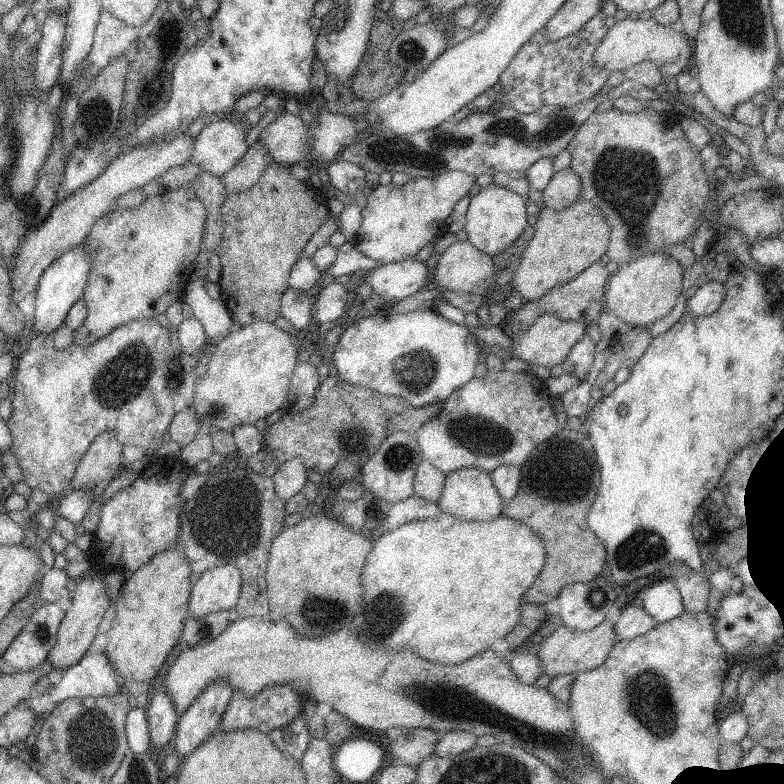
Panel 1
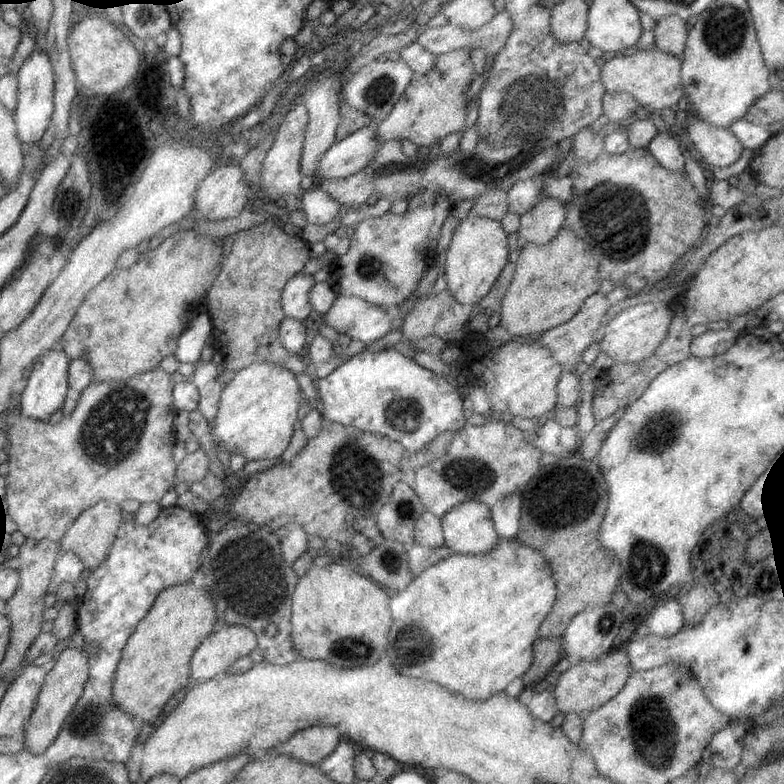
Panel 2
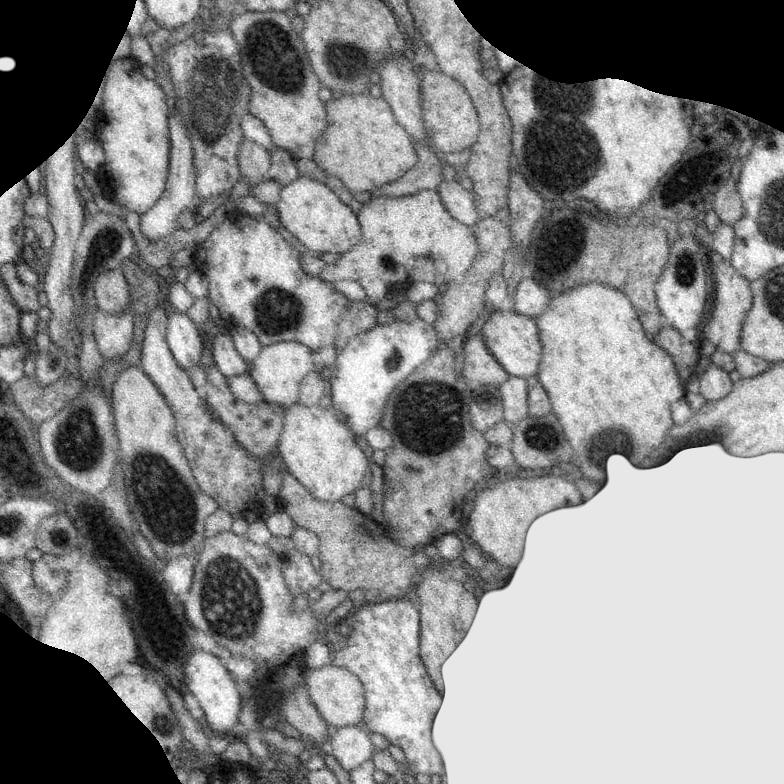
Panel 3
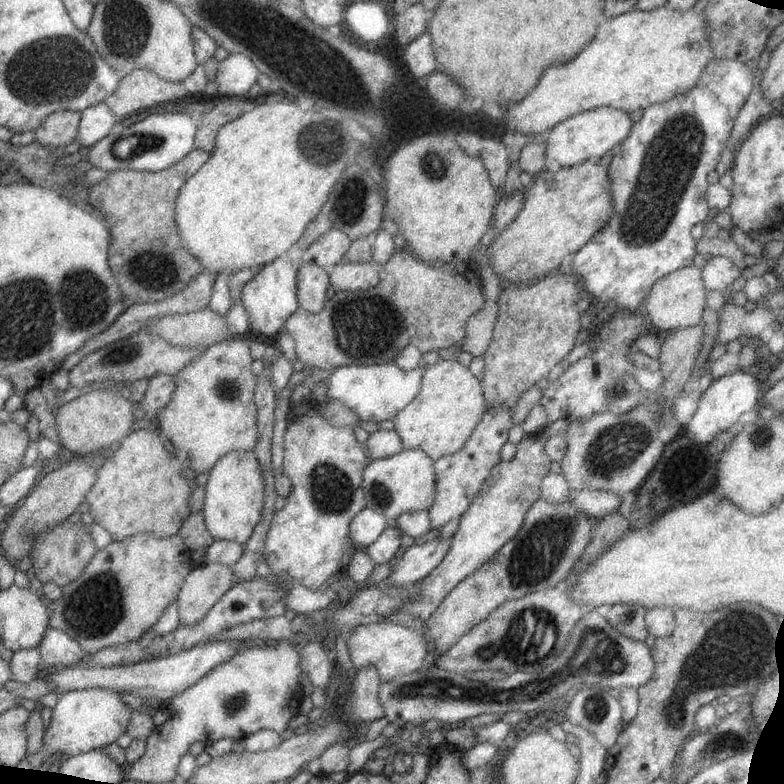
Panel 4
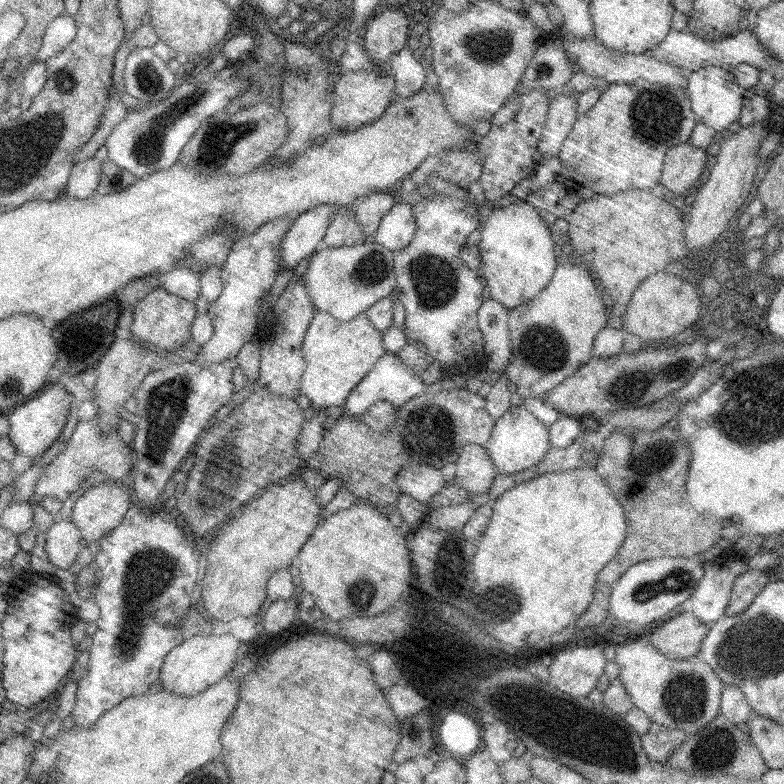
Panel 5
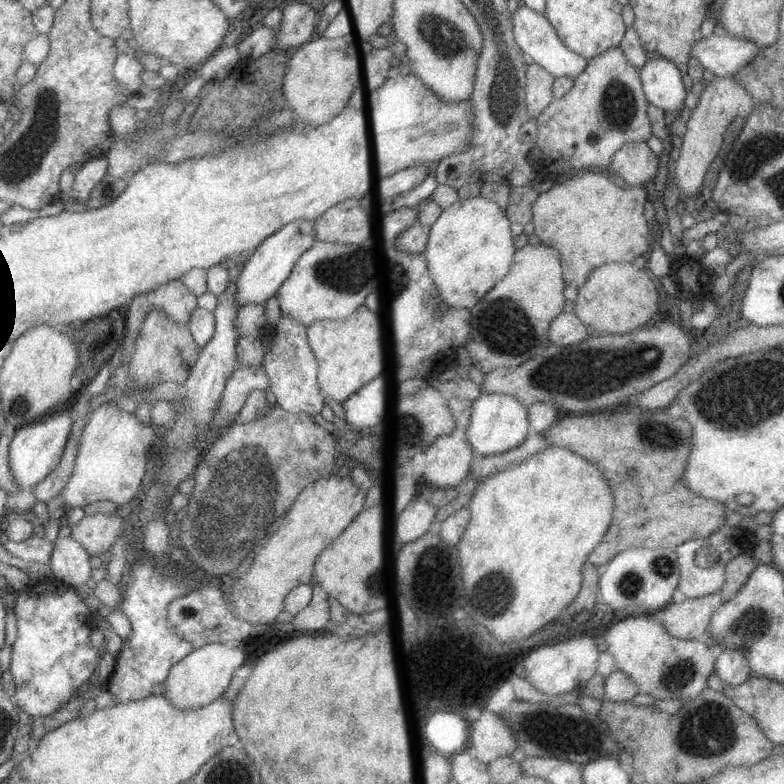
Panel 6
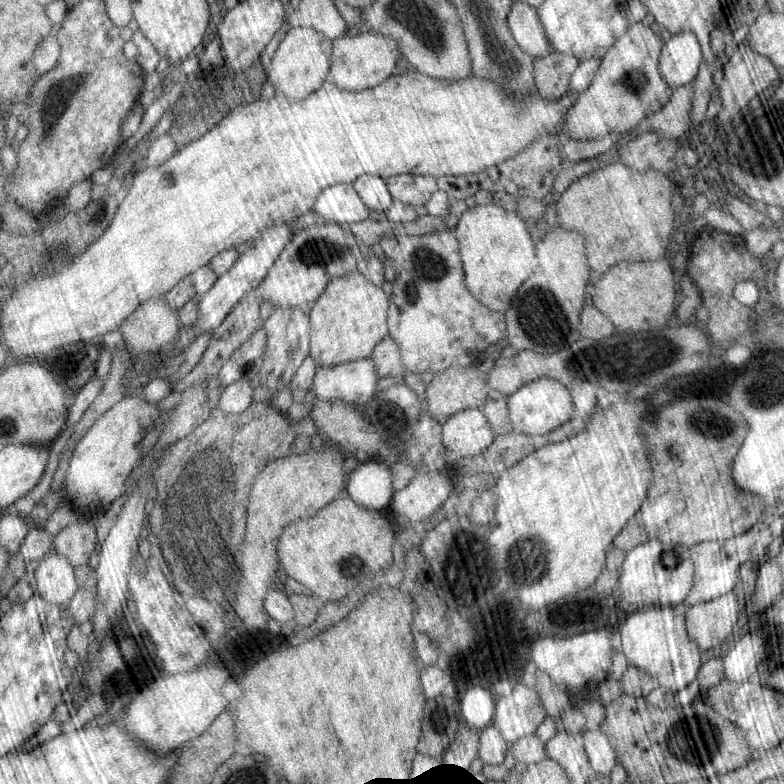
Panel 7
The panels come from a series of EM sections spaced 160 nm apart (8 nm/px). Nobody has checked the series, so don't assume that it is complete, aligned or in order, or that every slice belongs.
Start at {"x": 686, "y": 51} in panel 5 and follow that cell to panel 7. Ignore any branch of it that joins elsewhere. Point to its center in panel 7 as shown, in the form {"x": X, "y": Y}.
{"x": 777, "y": 36}

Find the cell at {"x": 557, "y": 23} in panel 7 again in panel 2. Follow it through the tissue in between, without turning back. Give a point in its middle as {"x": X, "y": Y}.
{"x": 612, "y": 25}

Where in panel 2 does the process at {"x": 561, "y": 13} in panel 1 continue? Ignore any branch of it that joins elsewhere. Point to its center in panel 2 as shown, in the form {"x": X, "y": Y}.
{"x": 568, "y": 21}

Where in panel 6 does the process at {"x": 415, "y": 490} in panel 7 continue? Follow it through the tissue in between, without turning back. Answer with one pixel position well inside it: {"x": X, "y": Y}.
{"x": 416, "y": 518}

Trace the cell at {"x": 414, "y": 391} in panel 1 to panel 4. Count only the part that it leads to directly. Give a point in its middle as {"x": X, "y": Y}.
{"x": 378, "y": 392}

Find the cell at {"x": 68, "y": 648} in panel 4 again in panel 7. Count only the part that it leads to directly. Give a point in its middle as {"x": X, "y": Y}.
{"x": 522, "y": 21}

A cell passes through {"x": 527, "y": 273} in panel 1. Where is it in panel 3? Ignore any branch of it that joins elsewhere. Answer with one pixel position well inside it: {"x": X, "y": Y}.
{"x": 363, "y": 146}

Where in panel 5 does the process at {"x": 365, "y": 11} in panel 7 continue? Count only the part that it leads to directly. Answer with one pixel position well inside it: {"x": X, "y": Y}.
{"x": 479, "y": 55}

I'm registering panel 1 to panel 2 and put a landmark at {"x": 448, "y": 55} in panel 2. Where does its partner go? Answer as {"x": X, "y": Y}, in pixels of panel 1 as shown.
{"x": 465, "y": 32}

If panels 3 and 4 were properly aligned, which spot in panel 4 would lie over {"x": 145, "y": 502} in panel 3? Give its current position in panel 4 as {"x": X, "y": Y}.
{"x": 563, "y": 554}

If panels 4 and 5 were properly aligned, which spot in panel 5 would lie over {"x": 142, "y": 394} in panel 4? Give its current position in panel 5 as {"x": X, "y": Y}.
{"x": 626, "y": 342}

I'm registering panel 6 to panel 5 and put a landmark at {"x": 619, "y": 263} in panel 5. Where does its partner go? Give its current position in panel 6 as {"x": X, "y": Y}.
{"x": 579, "y": 255}

